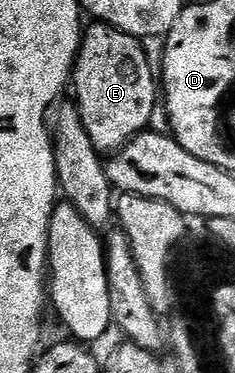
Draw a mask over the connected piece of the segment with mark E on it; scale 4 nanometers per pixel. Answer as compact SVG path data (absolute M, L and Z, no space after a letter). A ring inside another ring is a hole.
M89 25L84 27L81 36L81 47L77 53L77 65L73 67L71 86L72 89L77 89L75 105L81 113L83 128L87 128L87 136L91 136L91 144L102 155L109 156L122 150L137 134L150 129L149 121L152 120L153 113L159 110L159 82L158 79L157 82L153 79L154 67L147 64L147 56L138 39L119 32L114 26Z

